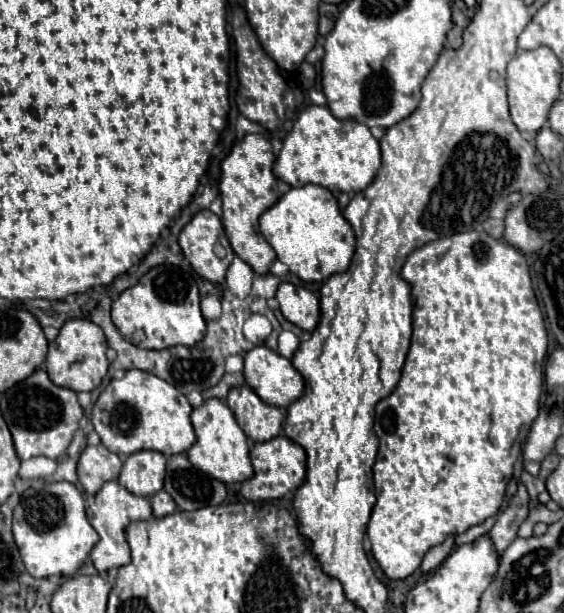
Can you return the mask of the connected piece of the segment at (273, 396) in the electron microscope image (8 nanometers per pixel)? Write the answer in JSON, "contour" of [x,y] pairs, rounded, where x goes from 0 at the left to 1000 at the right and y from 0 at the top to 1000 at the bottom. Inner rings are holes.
{"contour":[[[452,564],[434,581],[431,613],[452,643],[495,666],[509,666],[537,643],[537,613],[520,600],[516,587],[495,581],[473,564]]]}

